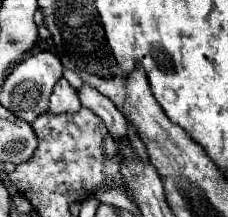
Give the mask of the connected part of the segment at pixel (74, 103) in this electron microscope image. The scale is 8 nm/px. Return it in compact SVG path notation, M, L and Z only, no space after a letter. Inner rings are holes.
M60 78L50 96L50 112L64 114L64 112L76 112L80 108L82 108L82 104L78 100L76 90L68 84L66 78Z

